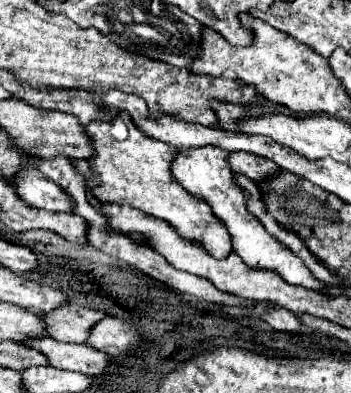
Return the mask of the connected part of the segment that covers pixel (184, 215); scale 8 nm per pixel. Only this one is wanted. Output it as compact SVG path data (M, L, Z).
M127 113L113 119L111 127L107 121L95 121L95 125L89 123L87 129L89 129L89 137L91 137L95 151L97 151L95 157L89 159L89 163L91 163L93 171L103 181L101 187L93 189L93 195L101 203L129 205L129 207L135 207L143 213L157 217L157 219L163 219L183 239L187 239L195 245L201 245L215 259L225 259L233 251L231 235L225 229L225 225L221 225L221 221L213 215L211 207L203 199L187 193L173 179L171 161L175 159L179 149L143 135L133 125L133 121L129 119Z

